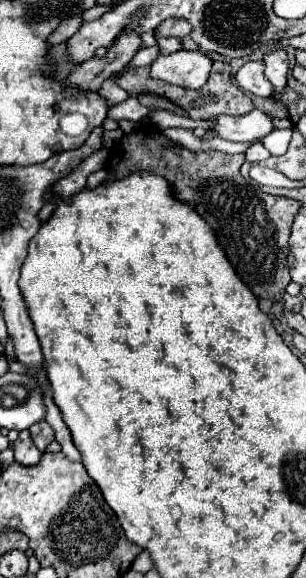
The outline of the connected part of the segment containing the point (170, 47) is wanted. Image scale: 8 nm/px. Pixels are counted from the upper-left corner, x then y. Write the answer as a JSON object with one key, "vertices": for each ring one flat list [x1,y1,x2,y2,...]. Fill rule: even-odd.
{"vertices":[[177,37,159,39,157,43,159,43,159,47,161,47,161,53,163,53,163,55,171,55,171,53,175,53,175,51,179,51,179,49,181,49,181,39,177,39]]}

